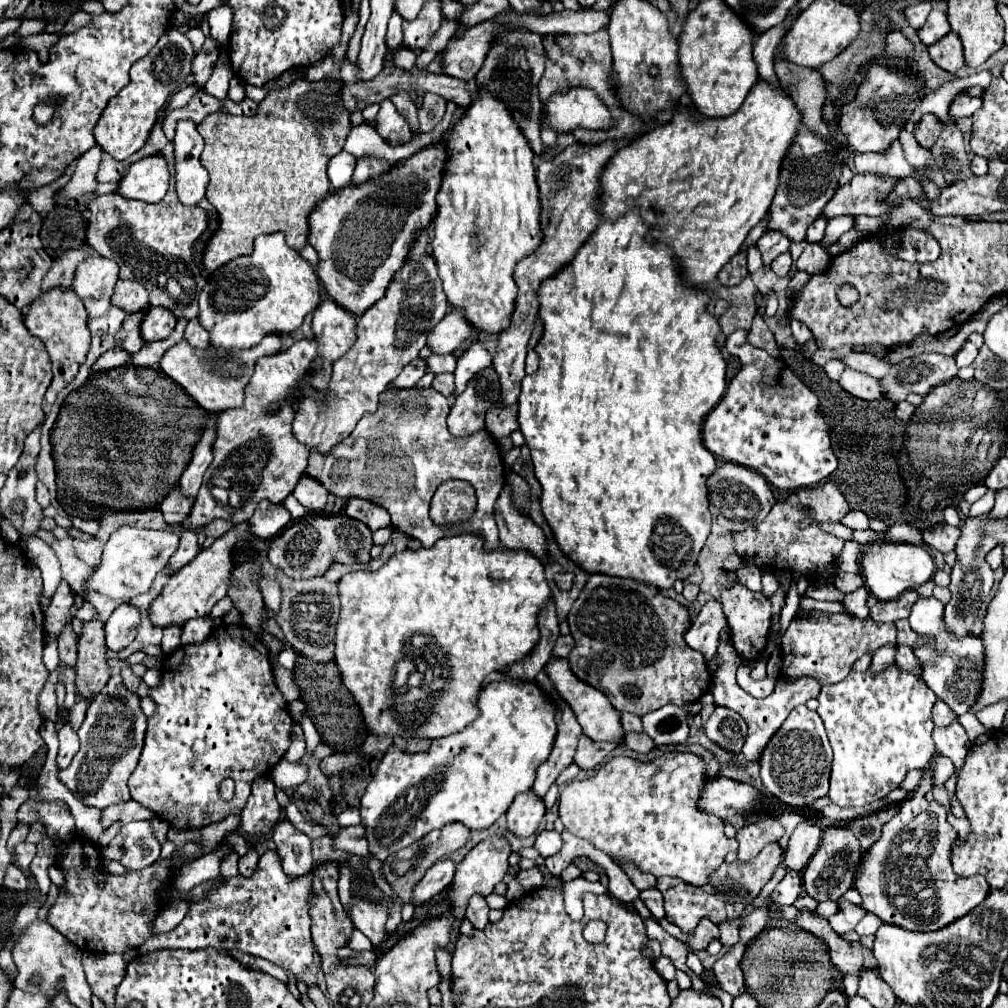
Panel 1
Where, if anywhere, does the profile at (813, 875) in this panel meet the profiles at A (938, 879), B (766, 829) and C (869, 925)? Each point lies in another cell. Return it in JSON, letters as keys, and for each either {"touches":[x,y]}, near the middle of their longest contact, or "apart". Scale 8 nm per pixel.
{"A":{"touches":[859,864]},"B":"apart","C":"apart"}

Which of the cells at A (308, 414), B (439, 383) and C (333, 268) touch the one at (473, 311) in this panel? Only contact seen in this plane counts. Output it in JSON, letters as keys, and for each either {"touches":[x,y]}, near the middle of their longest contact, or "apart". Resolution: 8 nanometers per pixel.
{"A":{"touches":[440,281]},"B":"apart","C":{"touches":[441,180]}}

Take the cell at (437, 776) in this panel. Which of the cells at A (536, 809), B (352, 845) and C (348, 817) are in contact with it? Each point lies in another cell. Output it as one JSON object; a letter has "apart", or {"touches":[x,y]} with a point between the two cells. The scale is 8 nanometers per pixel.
{"A":{"touches":[514,799]},"B":{"touches":[365,836]},"C":{"touches":[359,814]}}

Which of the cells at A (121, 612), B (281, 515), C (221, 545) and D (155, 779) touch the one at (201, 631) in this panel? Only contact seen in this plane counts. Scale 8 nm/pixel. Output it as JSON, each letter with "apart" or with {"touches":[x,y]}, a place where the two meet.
{"A":"apart","B":"apart","C":{"touches":[195,617]},"D":{"touches":[198,641]}}

